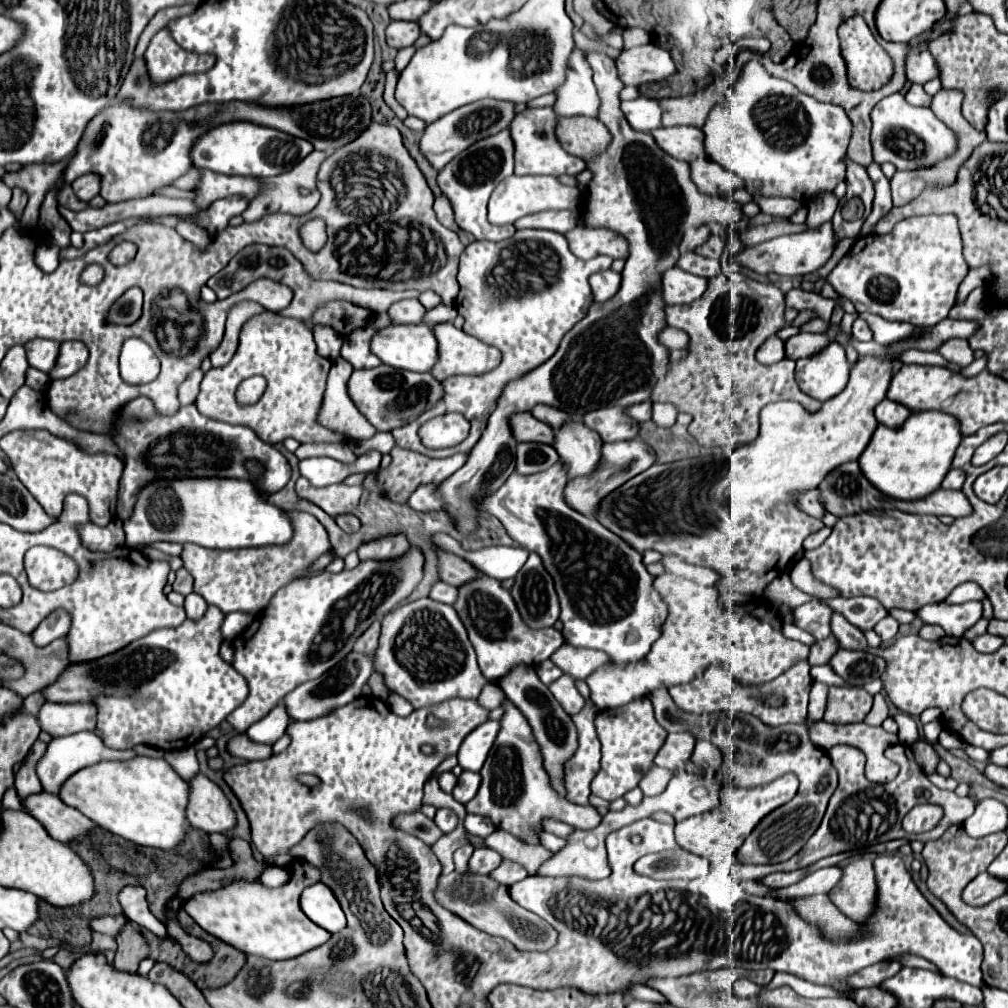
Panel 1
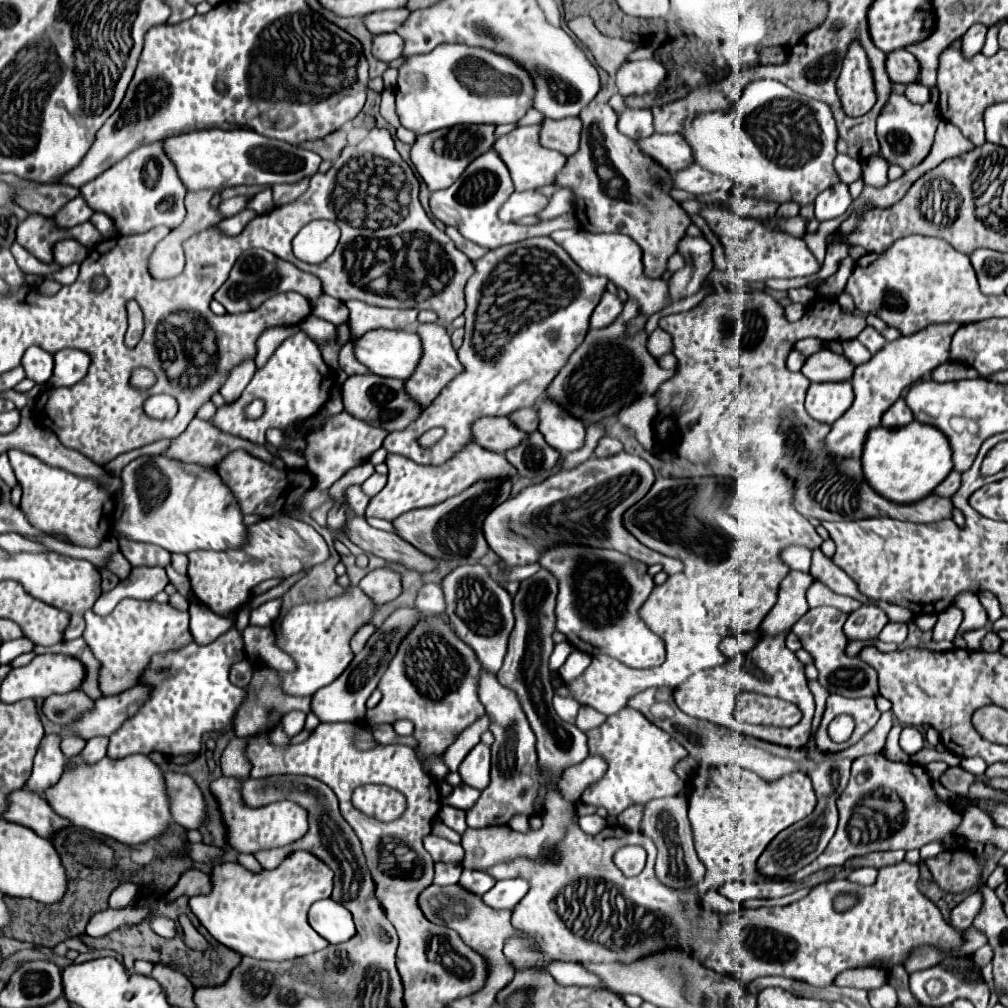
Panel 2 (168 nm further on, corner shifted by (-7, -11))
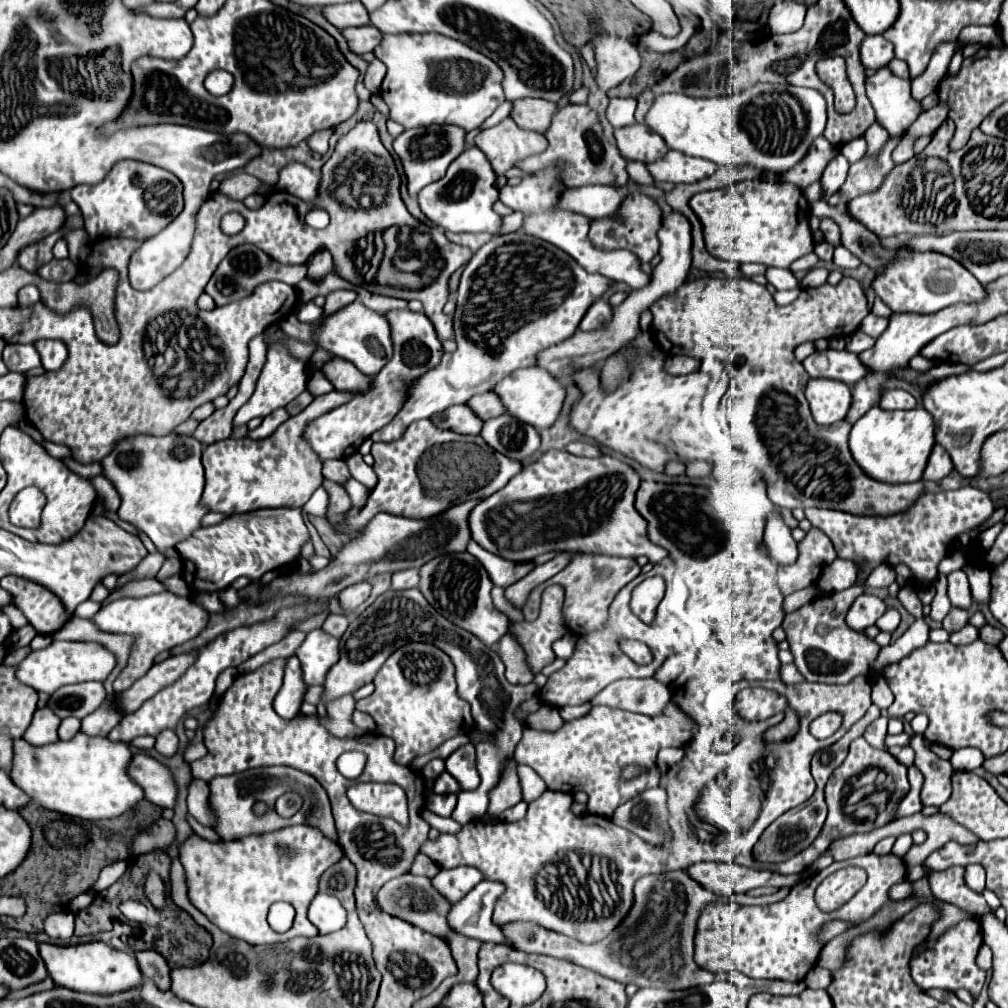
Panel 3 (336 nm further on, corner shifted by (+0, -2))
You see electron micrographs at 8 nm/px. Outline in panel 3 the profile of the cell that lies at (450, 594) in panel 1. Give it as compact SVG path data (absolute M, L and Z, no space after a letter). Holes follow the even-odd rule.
M405 569L393 573L393 589L403 591L403 589L413 589L419 583L419 569Z

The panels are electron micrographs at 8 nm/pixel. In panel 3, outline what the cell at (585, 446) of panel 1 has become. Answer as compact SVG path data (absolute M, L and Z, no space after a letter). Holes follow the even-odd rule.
M529 367L529 369L513 371L501 383L497 383L495 393L501 395L501 401L507 407L509 415L513 415L515 419L519 419L523 423L533 425L539 431L549 429L559 421L563 401L565 401L565 395L567 395L563 383L557 377L549 375L549 371L545 371L541 367Z

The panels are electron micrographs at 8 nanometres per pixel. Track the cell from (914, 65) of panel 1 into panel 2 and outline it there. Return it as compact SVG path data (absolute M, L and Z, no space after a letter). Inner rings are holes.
M896 50L886 56L886 72L892 82L902 82L902 84L916 82L918 70L920 68L916 64L916 58L906 50Z

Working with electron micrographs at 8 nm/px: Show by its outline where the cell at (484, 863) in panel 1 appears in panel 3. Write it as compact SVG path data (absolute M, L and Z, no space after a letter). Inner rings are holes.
M455 867L455 869L441 869L439 875L433 877L435 889L445 895L451 903L463 899L479 881L483 881L481 871L473 867Z

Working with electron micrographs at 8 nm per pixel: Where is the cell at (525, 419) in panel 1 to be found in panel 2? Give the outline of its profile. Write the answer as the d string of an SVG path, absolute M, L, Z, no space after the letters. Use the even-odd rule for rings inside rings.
M484 416L482 420L476 420L472 424L472 438L482 448L502 454L508 448L516 446L520 440L524 440L524 434L516 426L512 426L508 418Z

